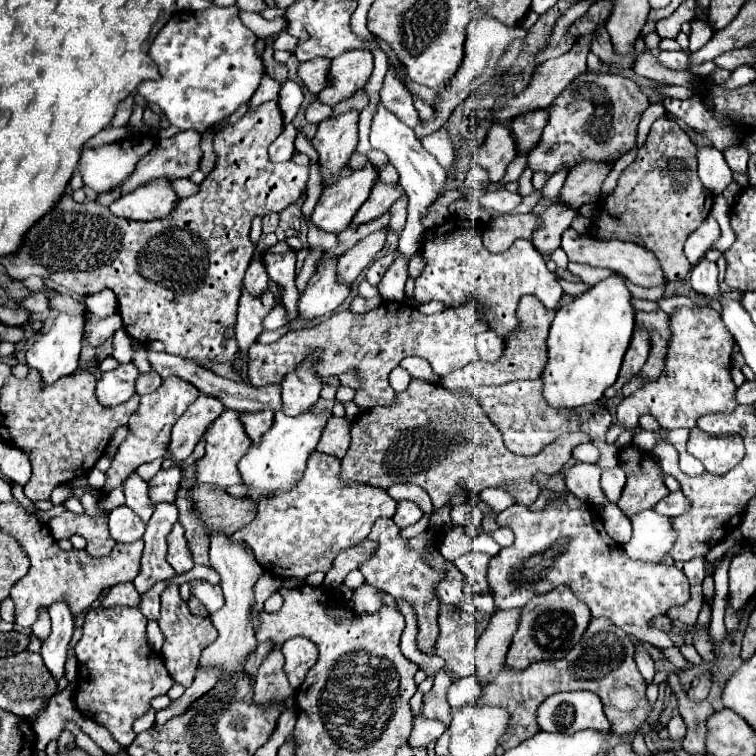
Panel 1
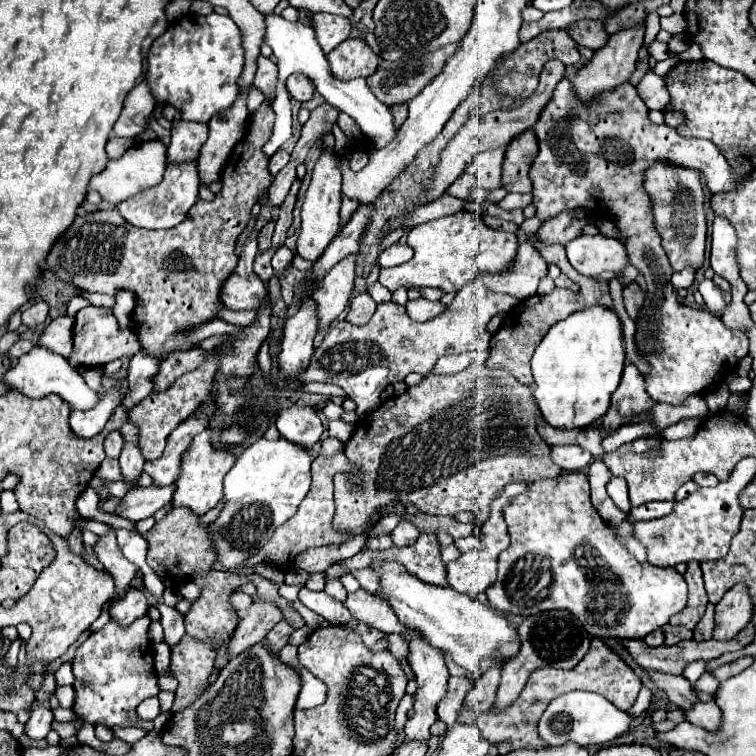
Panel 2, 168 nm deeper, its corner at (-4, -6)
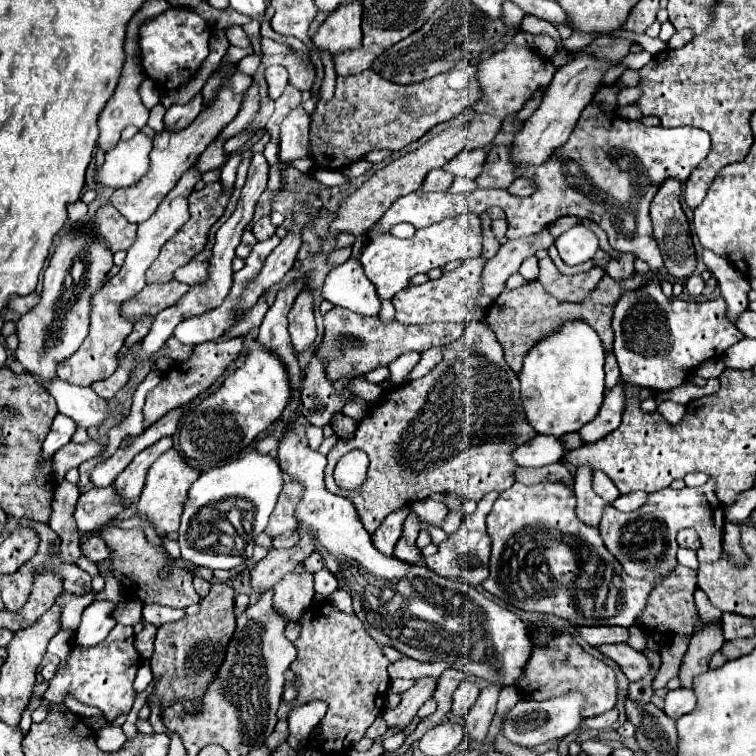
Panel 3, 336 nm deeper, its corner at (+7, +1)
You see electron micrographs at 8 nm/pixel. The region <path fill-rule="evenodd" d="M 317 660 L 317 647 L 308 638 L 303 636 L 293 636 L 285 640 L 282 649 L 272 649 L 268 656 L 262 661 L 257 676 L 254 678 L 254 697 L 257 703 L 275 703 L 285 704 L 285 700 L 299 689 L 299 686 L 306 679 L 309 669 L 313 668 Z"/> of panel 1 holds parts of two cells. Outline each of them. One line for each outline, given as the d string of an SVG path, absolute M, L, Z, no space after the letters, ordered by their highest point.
M298 635L285 640L281 651L285 658L285 676L288 677L291 688L297 691L306 679L309 669L316 664L317 647L308 638Z
M272 649L264 658L254 678L254 701L265 704L275 701L284 705L287 698L295 695L285 676L284 662L282 651L278 649Z

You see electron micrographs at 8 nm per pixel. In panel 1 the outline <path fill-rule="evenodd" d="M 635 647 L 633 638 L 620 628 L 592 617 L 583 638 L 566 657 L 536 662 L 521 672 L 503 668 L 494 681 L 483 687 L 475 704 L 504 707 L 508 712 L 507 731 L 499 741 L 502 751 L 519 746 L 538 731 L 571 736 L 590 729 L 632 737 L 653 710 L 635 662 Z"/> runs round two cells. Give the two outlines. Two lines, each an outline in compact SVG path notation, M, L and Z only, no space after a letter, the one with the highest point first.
M592 617L583 638L566 657L536 662L521 672L503 668L494 681L483 687L475 704L504 707L508 712L507 731L499 741L502 751L519 746L521 742L541 731L537 724L538 707L548 696L564 691L588 690L597 694L602 700L613 733L624 737L630 734L629 737L632 737L653 710L653 704L646 696L647 685L635 662L635 647L633 638L625 635L620 628L608 620Z
M588 690L564 691L548 696L536 711L537 724L543 732L562 733L571 736L582 730L613 733L602 700Z

